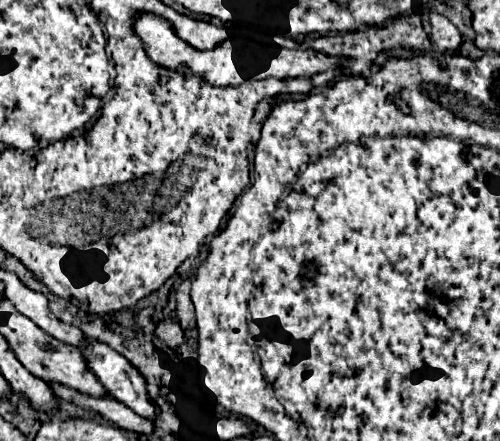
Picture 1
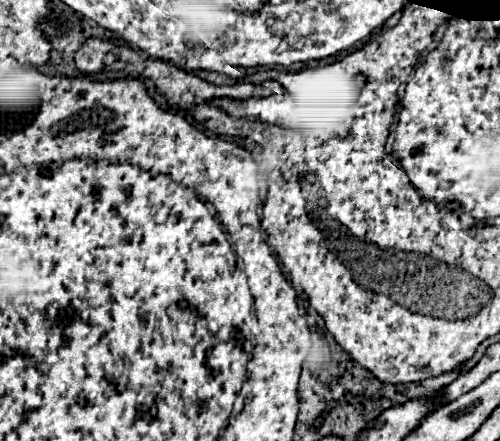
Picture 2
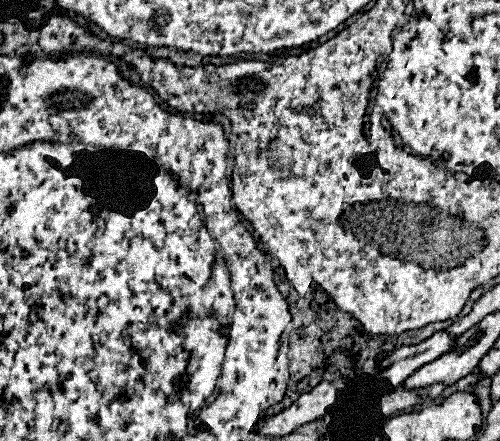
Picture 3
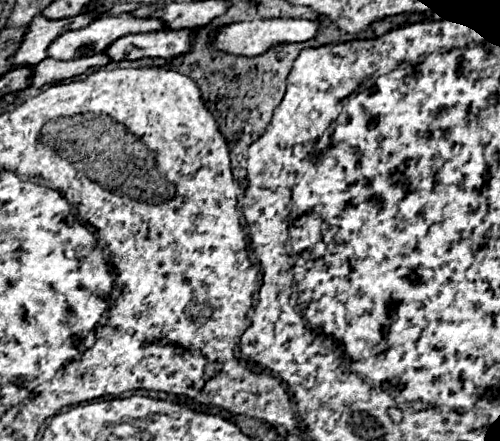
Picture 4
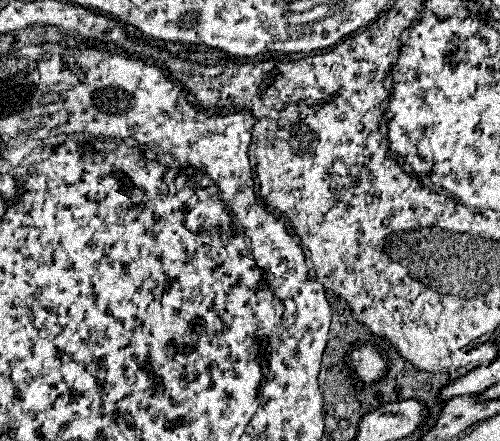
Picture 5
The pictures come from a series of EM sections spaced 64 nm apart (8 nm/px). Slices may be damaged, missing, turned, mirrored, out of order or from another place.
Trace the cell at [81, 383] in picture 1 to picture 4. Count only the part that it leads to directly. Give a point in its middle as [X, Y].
[97, 36]

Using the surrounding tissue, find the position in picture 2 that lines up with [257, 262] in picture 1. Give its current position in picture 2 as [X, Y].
[244, 309]

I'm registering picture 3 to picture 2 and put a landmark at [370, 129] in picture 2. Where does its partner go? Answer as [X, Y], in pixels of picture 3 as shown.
[351, 112]

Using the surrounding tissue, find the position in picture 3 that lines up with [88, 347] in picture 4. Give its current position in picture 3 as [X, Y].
[369, 73]

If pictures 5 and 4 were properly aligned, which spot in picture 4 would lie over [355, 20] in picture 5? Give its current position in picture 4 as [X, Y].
[104, 409]

